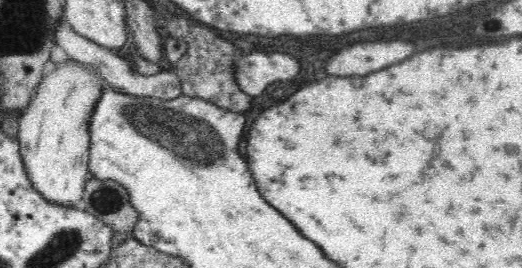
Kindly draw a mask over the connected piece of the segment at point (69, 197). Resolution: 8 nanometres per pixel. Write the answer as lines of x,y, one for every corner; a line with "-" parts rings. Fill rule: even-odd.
74,59
51,61
49,69
34,92
33,98
23,111
23,115
18,119
19,128
16,139
19,142
20,155
30,176
31,184
43,198
55,204
77,208
77,204
82,198
90,165
89,121
91,121
95,105
103,93
104,85
103,76
93,66
76,62

